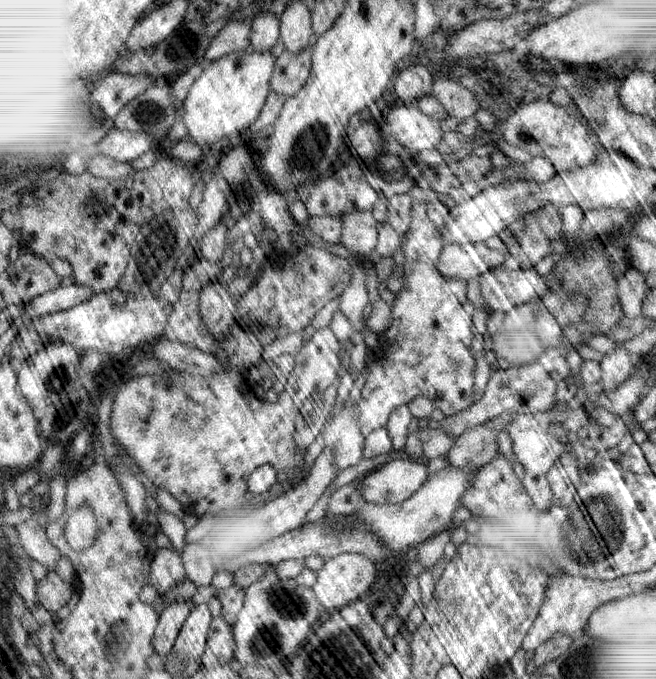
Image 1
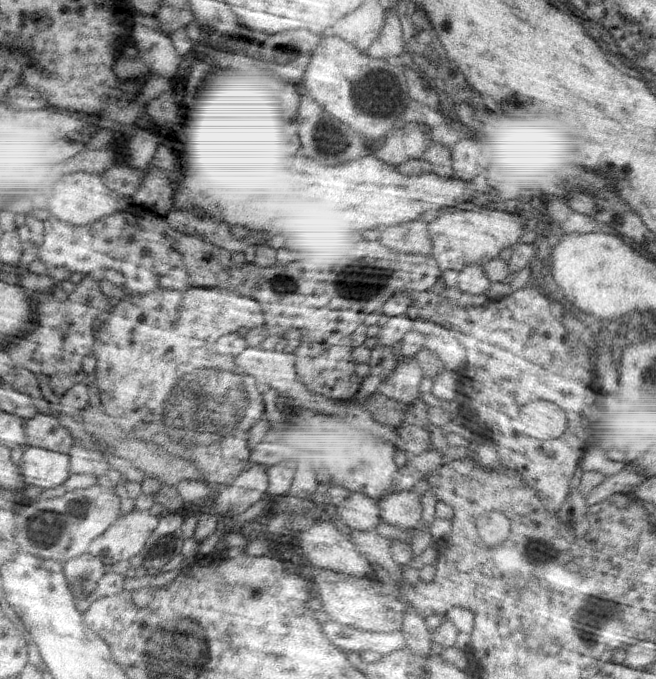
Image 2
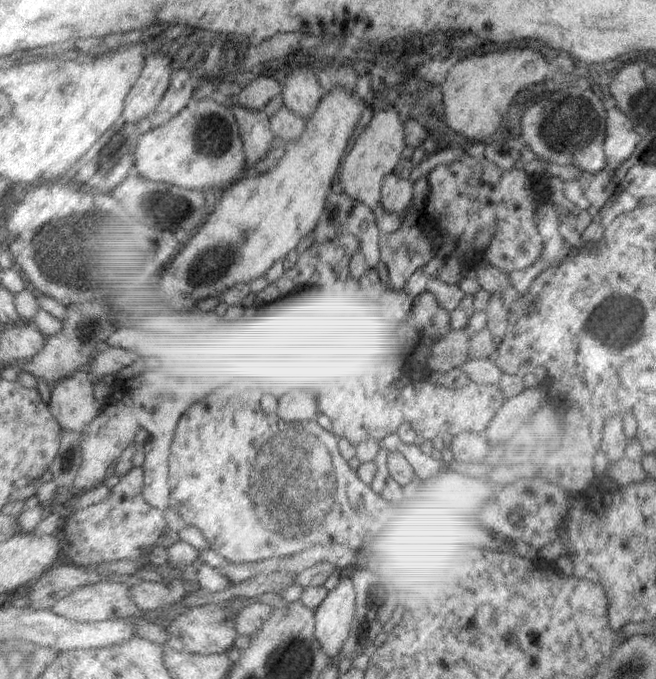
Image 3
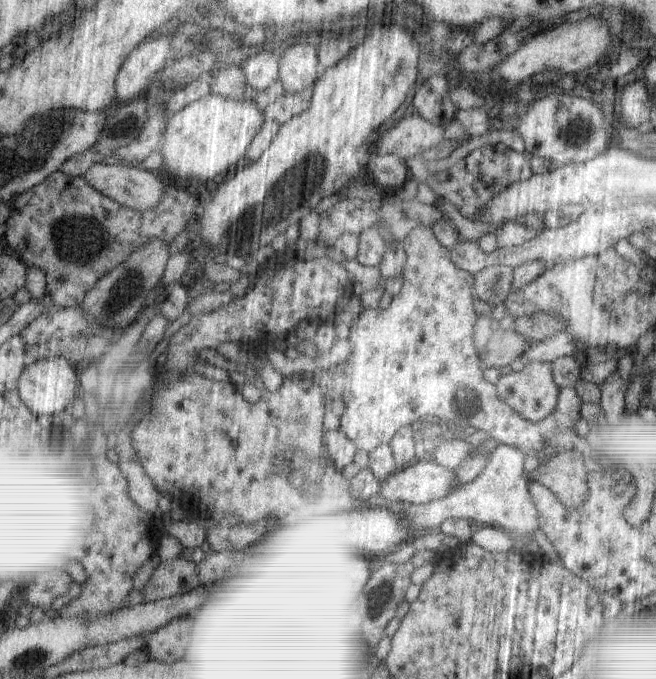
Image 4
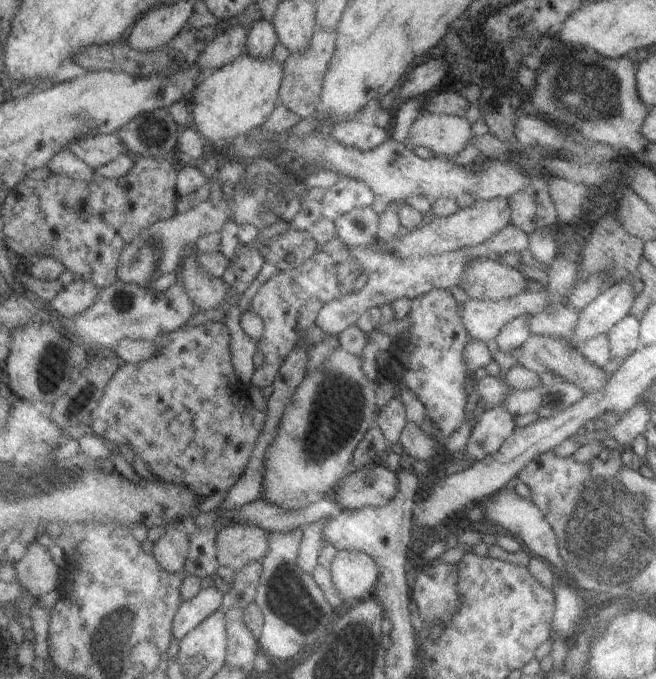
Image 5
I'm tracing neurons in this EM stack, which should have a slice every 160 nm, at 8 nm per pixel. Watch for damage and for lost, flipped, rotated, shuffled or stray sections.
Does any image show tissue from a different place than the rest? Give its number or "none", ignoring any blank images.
none

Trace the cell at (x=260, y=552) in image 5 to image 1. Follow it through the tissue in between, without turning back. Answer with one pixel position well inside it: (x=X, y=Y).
(x=279, y=517)

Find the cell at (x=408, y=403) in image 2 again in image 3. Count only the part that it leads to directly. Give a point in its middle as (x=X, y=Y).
(x=395, y=308)

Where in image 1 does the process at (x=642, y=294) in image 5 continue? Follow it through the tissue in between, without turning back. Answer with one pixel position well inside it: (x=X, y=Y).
(x=646, y=259)

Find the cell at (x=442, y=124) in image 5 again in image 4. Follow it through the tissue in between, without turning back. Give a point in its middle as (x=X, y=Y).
(x=414, y=135)

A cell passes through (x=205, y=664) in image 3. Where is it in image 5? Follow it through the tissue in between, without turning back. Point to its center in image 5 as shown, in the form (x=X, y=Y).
(x=243, y=646)

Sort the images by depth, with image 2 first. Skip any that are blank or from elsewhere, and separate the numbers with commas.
2, 3, 4, 1, 5

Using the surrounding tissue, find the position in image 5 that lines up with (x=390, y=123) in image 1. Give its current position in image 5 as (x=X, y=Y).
(x=404, y=129)

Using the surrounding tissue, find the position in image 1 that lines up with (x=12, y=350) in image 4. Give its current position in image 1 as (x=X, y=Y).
(x=21, y=348)

